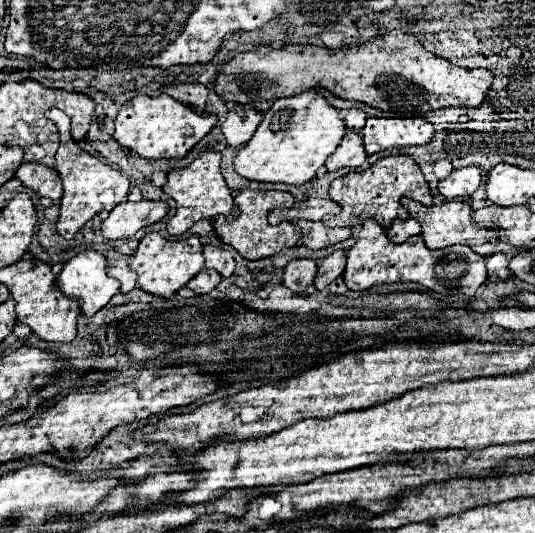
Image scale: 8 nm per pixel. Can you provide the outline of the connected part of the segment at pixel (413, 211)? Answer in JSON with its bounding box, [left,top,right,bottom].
[402,197,476,249]

